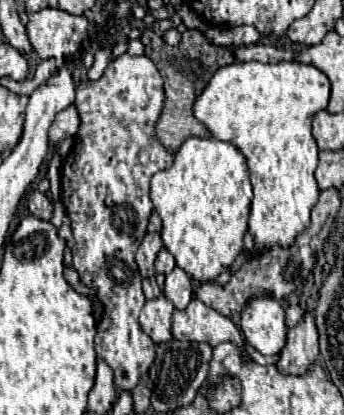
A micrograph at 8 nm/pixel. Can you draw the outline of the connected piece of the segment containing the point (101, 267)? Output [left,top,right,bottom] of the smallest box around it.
[62,54,174,392]

